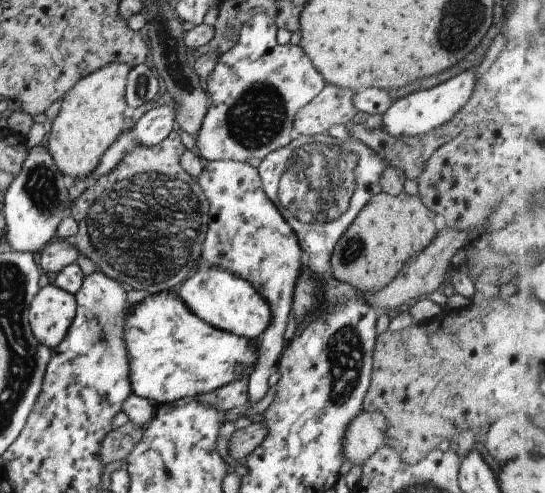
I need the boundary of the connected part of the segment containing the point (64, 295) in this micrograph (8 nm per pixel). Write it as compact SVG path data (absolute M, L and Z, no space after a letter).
M55 283L40 288L30 304L28 319L39 344L54 349L65 338L76 313L76 295Z

